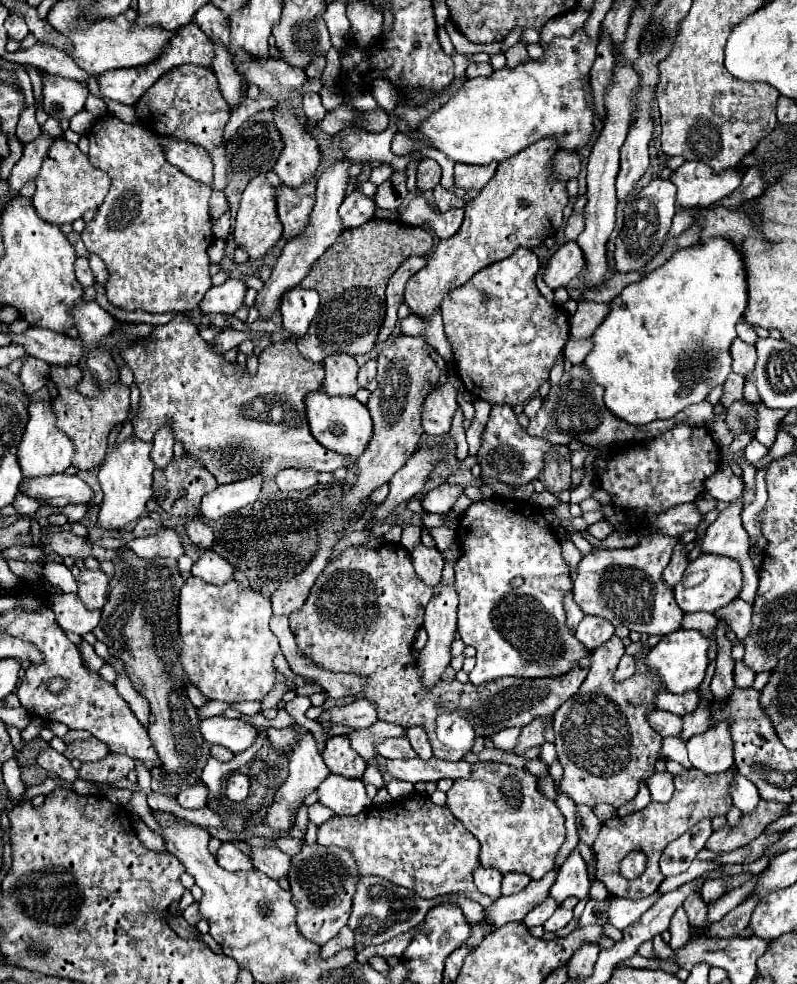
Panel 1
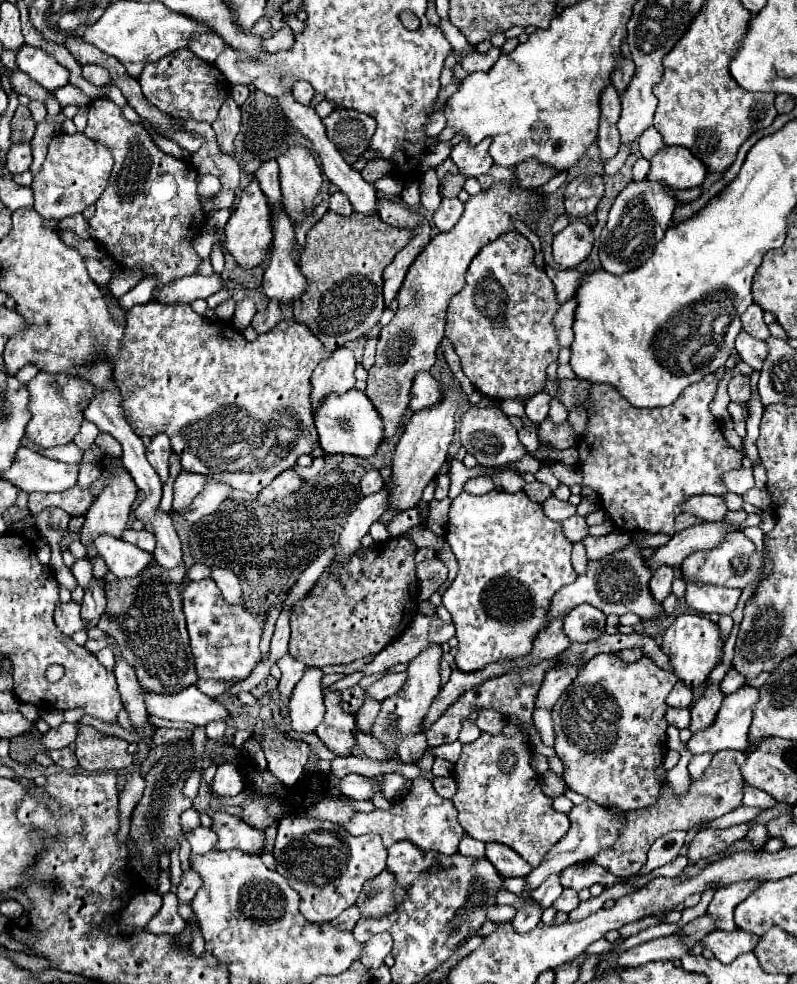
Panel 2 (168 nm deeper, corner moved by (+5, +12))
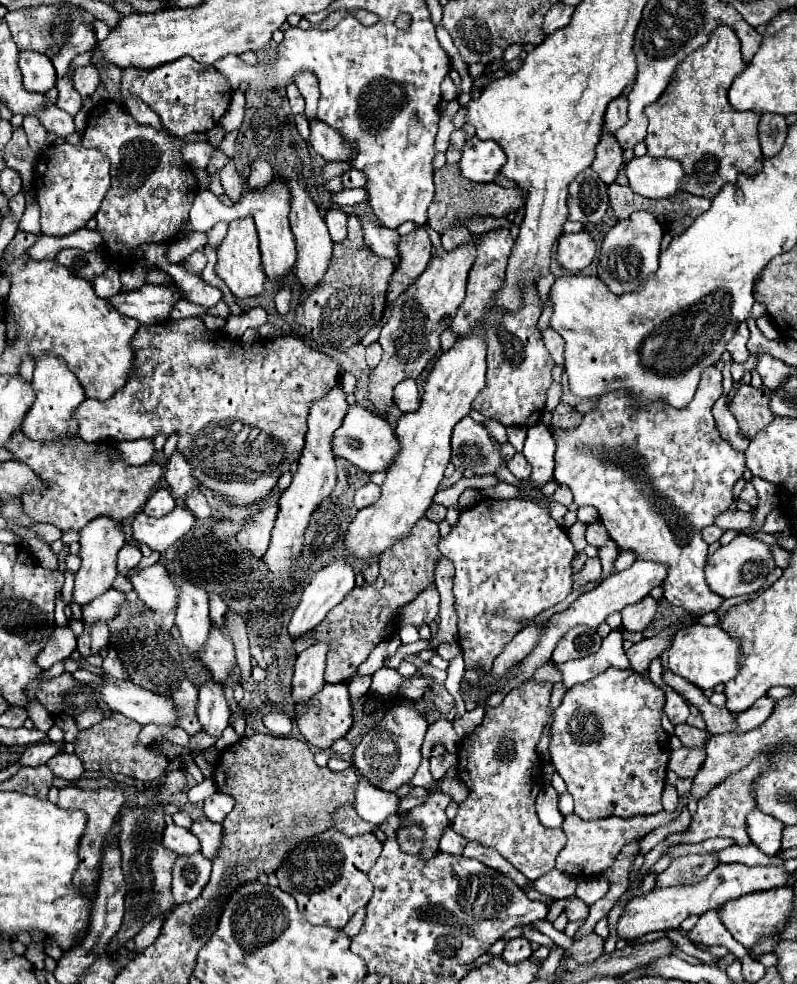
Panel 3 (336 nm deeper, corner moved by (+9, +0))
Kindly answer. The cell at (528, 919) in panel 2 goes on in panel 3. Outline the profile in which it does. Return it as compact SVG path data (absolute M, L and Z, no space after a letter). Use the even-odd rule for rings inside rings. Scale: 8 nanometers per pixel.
M522 936L522 938L514 938L506 944L504 952L502 952L502 960L506 964L516 964L516 962L522 962L522 960L528 960L532 956L532 950L530 950L530 942Z

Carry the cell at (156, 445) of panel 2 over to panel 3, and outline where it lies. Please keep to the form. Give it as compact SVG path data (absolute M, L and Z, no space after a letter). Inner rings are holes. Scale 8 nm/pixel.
M158 488L158 490L152 494L152 498L146 502L144 512L150 514L150 516L154 516L154 518L160 518L160 516L170 514L170 510L174 510L174 506L176 506L176 502L174 502L174 498L170 496L170 492L168 492L166 488Z

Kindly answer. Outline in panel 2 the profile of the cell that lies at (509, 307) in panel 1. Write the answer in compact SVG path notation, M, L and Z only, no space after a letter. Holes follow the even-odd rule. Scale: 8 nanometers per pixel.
M518 230L502 234L476 254L466 272L466 286L448 304L446 338L452 342L464 374L472 380L478 392L502 402L516 396L530 398L544 388L546 368L558 358L560 350L552 324L558 306L560 302L552 280L544 274L544 270L534 266L532 244Z

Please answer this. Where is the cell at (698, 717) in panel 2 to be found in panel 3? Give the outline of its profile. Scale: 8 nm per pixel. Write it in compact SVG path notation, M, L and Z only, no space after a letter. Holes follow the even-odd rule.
M704 748L674 750L670 756L670 762L668 762L668 770L676 772L678 778L694 778L696 772L700 770L704 758L706 758Z

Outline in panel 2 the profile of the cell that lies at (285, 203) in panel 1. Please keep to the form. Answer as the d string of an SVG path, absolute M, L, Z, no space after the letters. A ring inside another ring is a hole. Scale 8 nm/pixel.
M268 160L262 164L260 170L254 172L256 180L260 182L262 192L266 194L272 208L282 208L282 190L278 182L278 164L276 160Z

